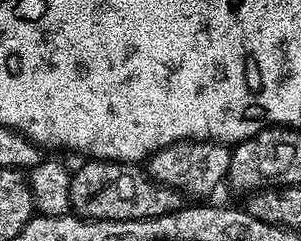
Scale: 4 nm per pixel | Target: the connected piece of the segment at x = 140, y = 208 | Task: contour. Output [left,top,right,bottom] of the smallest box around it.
[71,160,185,222]

